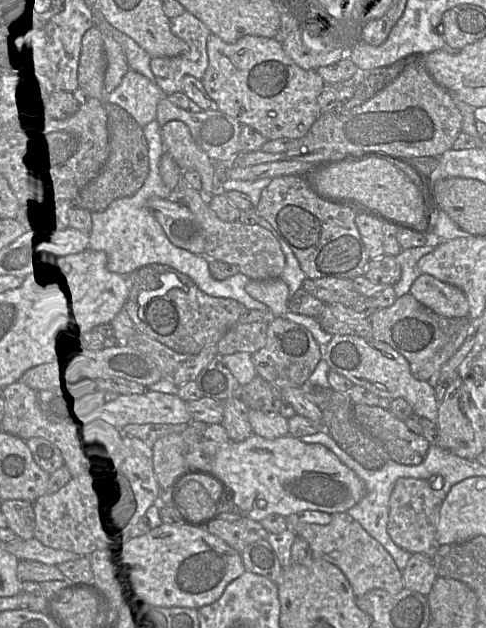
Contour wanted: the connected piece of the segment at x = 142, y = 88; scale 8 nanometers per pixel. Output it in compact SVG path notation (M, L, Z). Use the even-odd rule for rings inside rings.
M129 69L120 85L105 97L105 103L125 109L143 128L156 118L159 101L167 97L156 82Z

